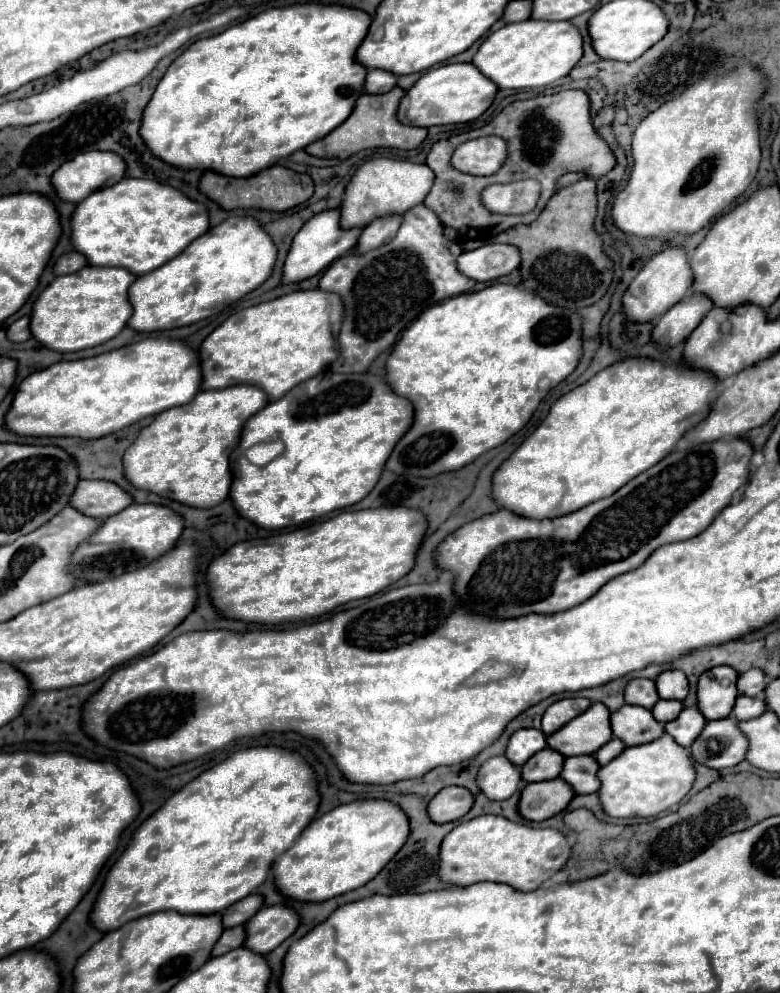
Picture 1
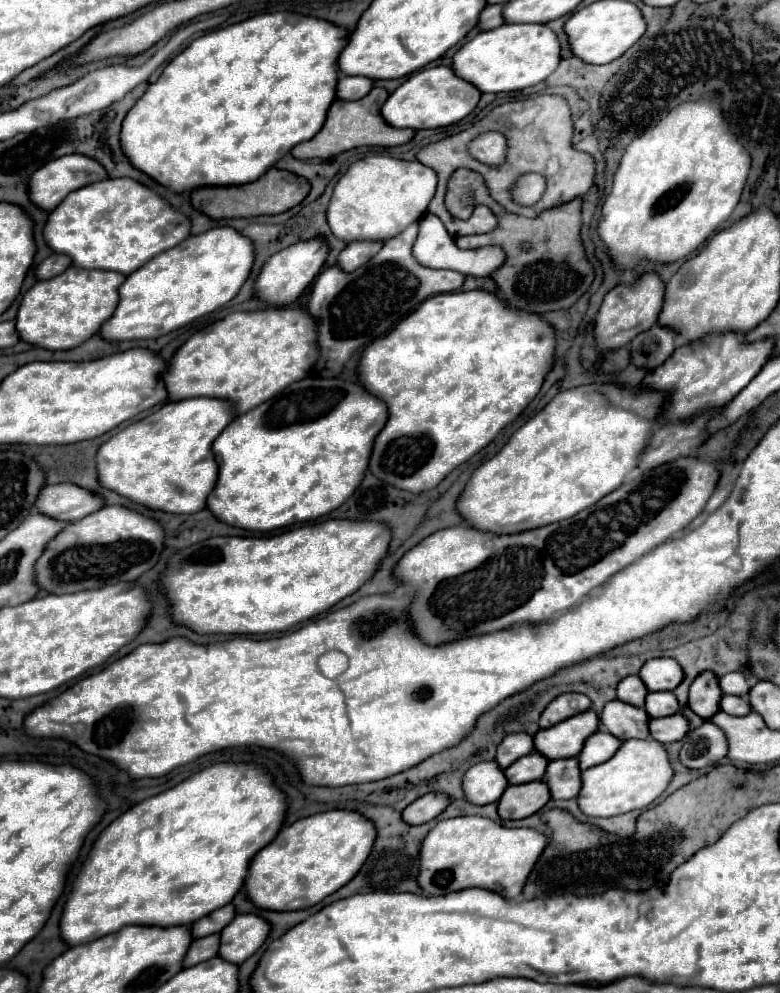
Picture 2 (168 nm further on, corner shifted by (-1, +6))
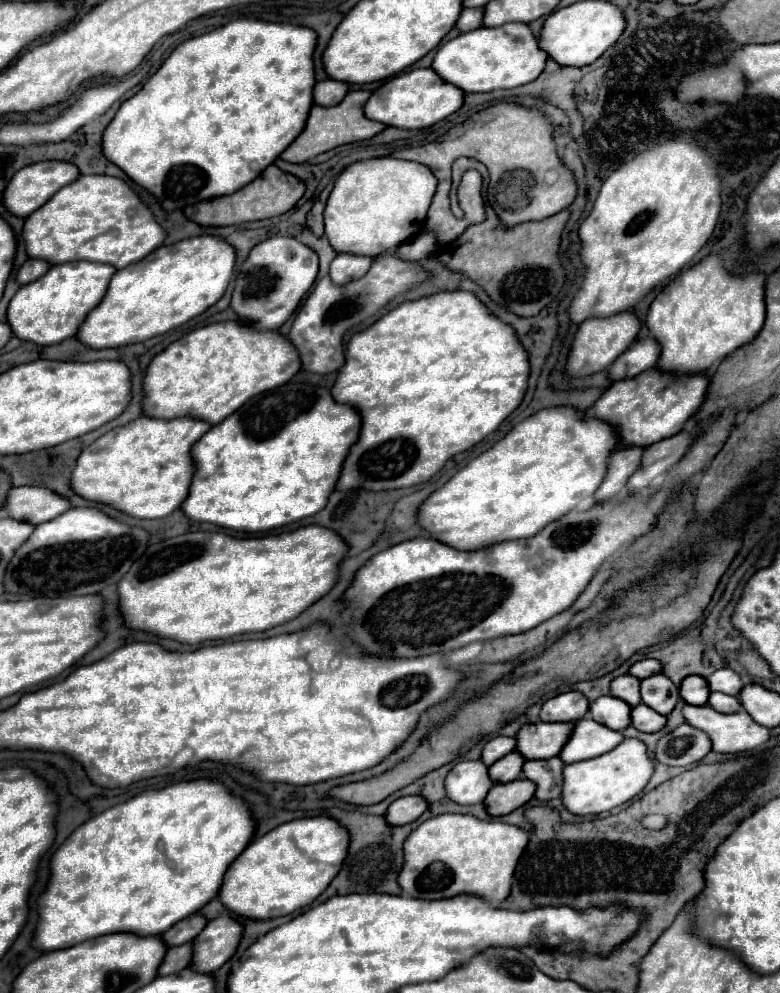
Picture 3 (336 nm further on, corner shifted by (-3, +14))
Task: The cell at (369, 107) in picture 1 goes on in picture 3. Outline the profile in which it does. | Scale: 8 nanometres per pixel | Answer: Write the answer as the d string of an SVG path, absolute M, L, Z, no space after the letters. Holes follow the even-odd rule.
M352 90L340 104L336 104L332 108L312 108L304 132L280 154L280 158L286 162L302 164L302 162L308 162L314 156L328 152L336 146L358 142L358 140L368 140L368 138L374 138L376 134L380 134L382 130L386 130L388 128L386 124L368 120L364 116L364 104L368 102L368 98L370 98L368 90Z

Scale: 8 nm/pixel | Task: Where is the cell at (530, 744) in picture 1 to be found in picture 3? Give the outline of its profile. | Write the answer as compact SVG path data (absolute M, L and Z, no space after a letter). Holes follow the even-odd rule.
M496 736L496 738L492 738L492 740L484 746L480 760L482 760L484 764L492 766L496 760L504 758L506 754L510 754L510 752L514 752L514 750L516 750L516 738Z

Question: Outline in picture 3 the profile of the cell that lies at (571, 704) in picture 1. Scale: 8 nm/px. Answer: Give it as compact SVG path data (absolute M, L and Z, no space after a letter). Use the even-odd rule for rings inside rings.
M572 690L544 702L540 720L542 722L576 722L586 716L588 708L590 708L588 698L582 692Z

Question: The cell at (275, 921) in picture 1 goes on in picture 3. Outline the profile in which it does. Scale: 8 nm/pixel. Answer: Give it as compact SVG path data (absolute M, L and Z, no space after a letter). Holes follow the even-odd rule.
M218 916L194 940L192 966L200 972L214 972L228 962L242 940L244 926L232 916Z

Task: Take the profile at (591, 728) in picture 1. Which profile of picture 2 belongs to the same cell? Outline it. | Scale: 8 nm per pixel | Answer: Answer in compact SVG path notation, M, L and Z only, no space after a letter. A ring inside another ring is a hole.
M590 710L582 716L574 716L574 720L564 720L554 728L538 730L534 734L534 750L548 760L574 758L594 730L598 730L598 714Z

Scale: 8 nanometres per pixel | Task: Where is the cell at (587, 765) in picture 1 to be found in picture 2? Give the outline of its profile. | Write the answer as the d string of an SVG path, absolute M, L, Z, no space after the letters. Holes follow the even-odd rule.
M576 758L552 760L546 766L542 780L548 784L552 800L570 800L578 796L580 768Z

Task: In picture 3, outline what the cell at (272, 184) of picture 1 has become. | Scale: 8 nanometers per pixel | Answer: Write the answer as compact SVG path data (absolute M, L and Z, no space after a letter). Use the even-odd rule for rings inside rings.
M272 164L256 180L252 180L244 188L236 190L234 194L196 202L196 204L188 206L184 210L184 214L194 222L198 220L198 224L202 224L202 226L230 226L230 224L250 222L250 220L264 220L264 218L272 218L272 216L280 216L280 214L288 212L302 198L304 190L306 190L306 184L300 178L296 178L294 174L282 172L278 166Z

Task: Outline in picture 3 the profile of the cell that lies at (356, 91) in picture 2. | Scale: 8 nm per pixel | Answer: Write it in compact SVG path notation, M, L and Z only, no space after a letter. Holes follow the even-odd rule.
M332 78L322 80L314 86L314 102L320 106L336 106L348 94L348 82L336 82Z

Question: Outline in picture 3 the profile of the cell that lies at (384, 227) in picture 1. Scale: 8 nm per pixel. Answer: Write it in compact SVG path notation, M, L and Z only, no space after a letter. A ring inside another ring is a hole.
M338 254L330 264L330 278L334 284L346 284L350 280L356 280L364 276L372 264L372 256L348 256Z

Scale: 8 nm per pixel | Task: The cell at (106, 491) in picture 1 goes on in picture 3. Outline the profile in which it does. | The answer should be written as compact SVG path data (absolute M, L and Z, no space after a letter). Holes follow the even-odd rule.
M22 486L22 488L12 488L8 492L6 508L8 514L16 520L42 524L70 510L72 504L64 496L52 492L50 488Z

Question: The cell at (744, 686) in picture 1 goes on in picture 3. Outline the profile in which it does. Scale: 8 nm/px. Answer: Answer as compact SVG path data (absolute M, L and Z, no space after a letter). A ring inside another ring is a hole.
M732 668L716 670L708 678L708 684L710 684L712 692L724 692L724 694L730 694L730 696L738 696L744 688L740 676L736 676L736 672L732 672Z

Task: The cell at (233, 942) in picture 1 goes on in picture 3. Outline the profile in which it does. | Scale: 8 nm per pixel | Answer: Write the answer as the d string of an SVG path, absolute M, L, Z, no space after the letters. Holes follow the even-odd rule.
M182 944L182 946L176 946L176 948L168 948L166 952L166 958L158 970L158 976L166 976L166 974L172 974L172 972L180 972L182 968L186 968L192 960L192 944Z

